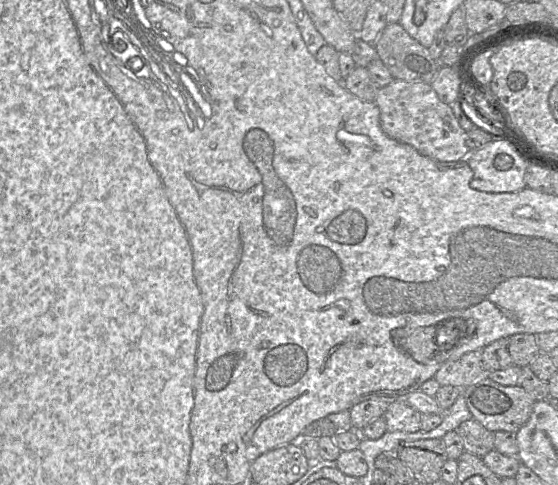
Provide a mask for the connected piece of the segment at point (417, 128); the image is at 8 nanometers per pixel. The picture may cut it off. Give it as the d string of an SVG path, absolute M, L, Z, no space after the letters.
M393 79L389 85L377 90L374 102L380 110L382 130L424 156L451 162L465 159L470 154L465 144L466 131L460 127L451 107L439 100L430 84Z

